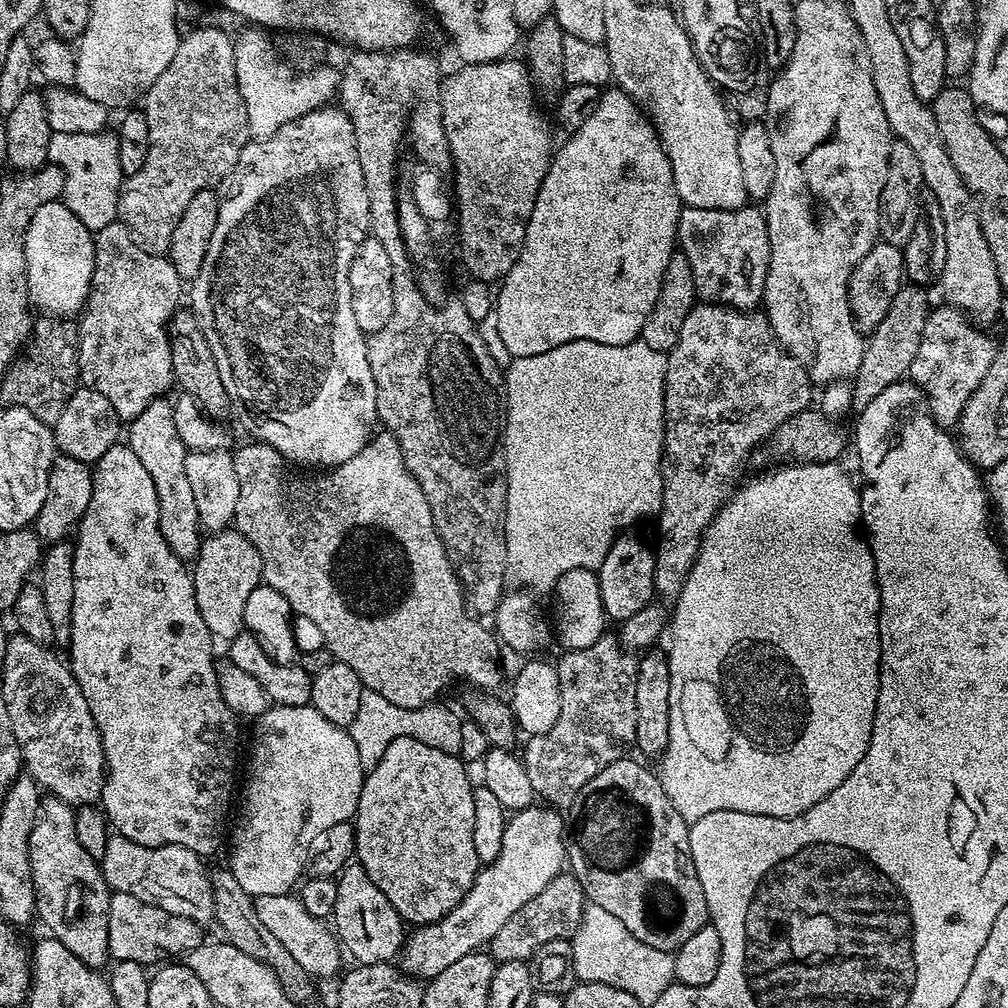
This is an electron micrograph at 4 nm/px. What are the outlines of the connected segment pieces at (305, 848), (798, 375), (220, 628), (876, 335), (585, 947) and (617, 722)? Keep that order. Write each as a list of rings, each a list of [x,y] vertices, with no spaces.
[[[272,704],[260,716],[255,717],[252,728],[252,757],[248,760],[248,777],[244,780],[244,801],[240,804],[240,817],[236,820],[236,829],[231,829],[230,844],[232,840],[232,849],[228,852],[227,871],[238,878],[238,886],[246,890],[246,894],[252,897],[265,896],[266,894],[288,894],[293,891],[296,879],[305,875],[308,867],[308,855],[310,854],[310,845],[314,843],[314,838],[322,834],[322,830],[327,830],[329,826],[334,826],[343,820],[351,821],[358,810],[358,798],[362,794],[362,786],[366,770],[362,762],[358,762],[358,746],[354,746],[354,738],[351,731],[347,728],[334,726],[334,722],[326,722],[318,710],[314,710],[311,704],[306,706],[282,706],[281,704]]]
[[[697,302],[686,314],[686,322],[682,322],[682,334],[678,334],[678,342],[668,353],[668,365],[666,366],[666,378],[664,379],[664,453],[660,456],[660,537],[654,540],[654,551],[656,561],[654,562],[654,586],[655,595],[664,602],[675,602],[682,594],[682,586],[688,577],[688,571],[692,569],[692,563],[700,553],[700,542],[708,531],[717,512],[724,507],[726,501],[733,495],[737,487],[736,479],[740,476],[740,467],[748,460],[748,455],[756,447],[771,440],[772,435],[779,430],[788,418],[794,418],[802,410],[806,410],[813,403],[814,385],[808,377],[808,370],[803,364],[799,364],[795,358],[786,351],[778,342],[774,330],[770,326],[767,315],[760,310],[741,310],[739,308],[728,308],[725,304],[709,304]]]
[[[235,530],[205,535],[190,571],[194,598],[198,602],[202,622],[206,622],[213,637],[217,641],[227,642],[233,640],[239,632],[245,631],[246,601],[260,585],[264,574],[262,558],[251,542]]]
[[[901,285],[888,308],[886,318],[882,318],[882,322],[878,322],[876,329],[867,337],[862,366],[858,366],[858,374],[851,381],[853,413],[859,414],[866,410],[866,406],[870,406],[870,402],[874,402],[882,390],[901,383],[908,376],[910,362],[914,362],[914,354],[918,354],[922,330],[926,330],[926,318],[932,309],[925,292],[921,285]]]
[[[589,903],[584,909],[584,918],[580,927],[571,937],[574,950],[574,966],[577,977],[584,982],[598,982],[606,986],[618,986],[618,990],[626,990],[626,994],[634,994],[641,1006],[650,1006],[662,998],[662,990],[666,990],[676,980],[673,953],[666,950],[654,950],[654,946],[646,946],[646,942],[638,942],[614,914],[602,910],[602,906]]]
[[[611,634],[600,636],[594,646],[586,646],[582,650],[564,650],[559,654],[560,660],[555,661],[558,686],[562,690],[562,710],[558,710],[558,722],[554,722],[549,732],[527,737],[528,745],[522,751],[522,759],[530,786],[534,786],[537,797],[545,805],[557,810],[568,810],[578,798],[582,786],[586,786],[594,774],[606,770],[606,766],[616,760],[625,759],[627,752],[624,751],[636,743],[634,686],[637,657]]]

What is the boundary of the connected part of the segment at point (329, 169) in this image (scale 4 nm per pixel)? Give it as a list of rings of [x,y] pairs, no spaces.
[[[325,106],[302,114],[302,118],[298,118],[294,122],[286,122],[286,126],[279,128],[272,137],[267,137],[265,140],[253,139],[244,147],[242,154],[238,154],[238,162],[228,176],[223,188],[224,192],[222,191],[220,196],[220,209],[218,210],[218,226],[214,228],[214,234],[210,234],[210,246],[206,250],[206,258],[202,262],[202,270],[198,270],[198,274],[190,282],[190,288],[192,288],[190,311],[198,318],[198,322],[202,326],[202,334],[206,334],[206,342],[210,342],[210,350],[214,350],[214,362],[218,362],[218,374],[222,374],[222,386],[226,386],[226,394],[230,398],[232,408],[234,412],[240,415],[241,422],[256,435],[253,437],[259,443],[274,446],[274,450],[278,450],[278,454],[282,454],[293,465],[312,466],[308,464],[320,464],[316,466],[327,470],[336,467],[342,462],[350,462],[350,458],[354,458],[354,454],[358,454],[358,450],[362,450],[368,445],[368,441],[374,435],[372,427],[377,427],[378,424],[376,383],[374,382],[374,374],[370,370],[368,342],[366,333],[358,326],[358,322],[354,318],[354,302],[350,298],[350,266],[354,262],[360,243],[369,239],[370,236],[370,198],[366,190],[366,178],[362,178],[362,162],[358,162],[358,146],[354,142],[354,126],[350,122],[350,118],[344,112],[344,109],[339,106]]]

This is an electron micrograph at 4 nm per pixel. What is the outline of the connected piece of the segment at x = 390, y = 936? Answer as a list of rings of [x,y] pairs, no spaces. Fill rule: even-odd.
[[[353,862],[340,873],[337,881],[338,902],[334,902],[330,920],[343,951],[353,956],[356,964],[387,964],[401,955],[406,939],[406,925],[398,910],[390,906],[386,894],[370,882],[370,874]],[[405,931],[405,932],[404,932]]]

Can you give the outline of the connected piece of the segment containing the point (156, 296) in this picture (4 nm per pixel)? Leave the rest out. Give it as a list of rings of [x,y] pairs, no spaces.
[[[122,223],[102,226],[102,230],[95,233],[94,239],[96,261],[92,288],[88,292],[87,305],[79,317],[80,324],[78,323],[80,384],[98,390],[98,394],[105,396],[110,406],[114,406],[121,421],[130,422],[138,414],[142,414],[142,410],[146,410],[150,402],[161,399],[168,387],[173,387],[168,324],[181,307],[182,281],[167,255],[146,251]]]

